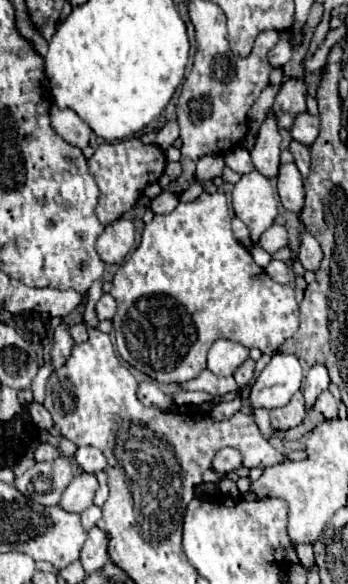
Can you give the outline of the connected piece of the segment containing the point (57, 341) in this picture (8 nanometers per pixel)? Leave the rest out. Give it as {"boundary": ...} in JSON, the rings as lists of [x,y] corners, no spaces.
{"boundary":[[[60,323],[56,333],[54,333],[54,345],[52,345],[52,351],[50,351],[50,363],[54,369],[60,369],[66,359],[70,357],[70,351],[72,351],[72,337],[68,333],[68,325],[66,323]]]}

